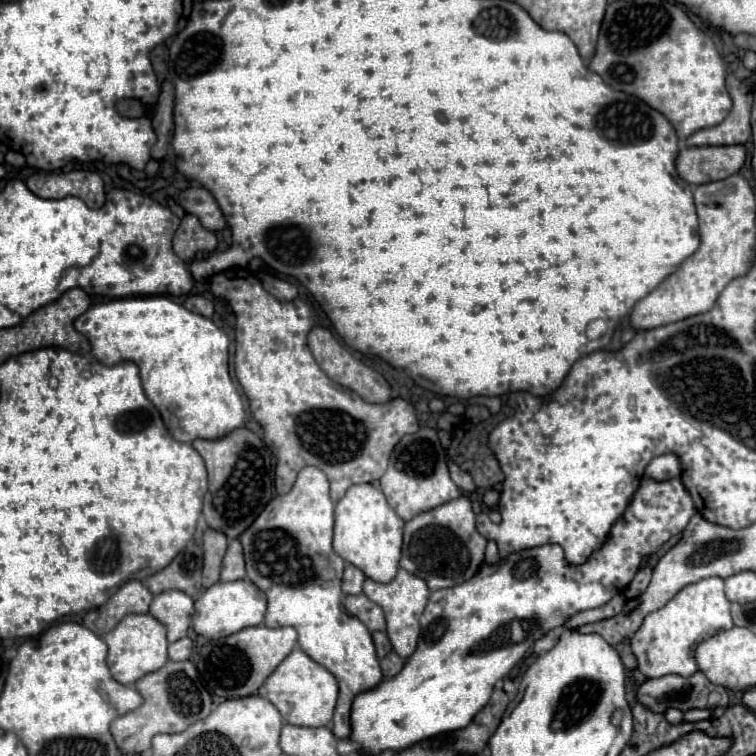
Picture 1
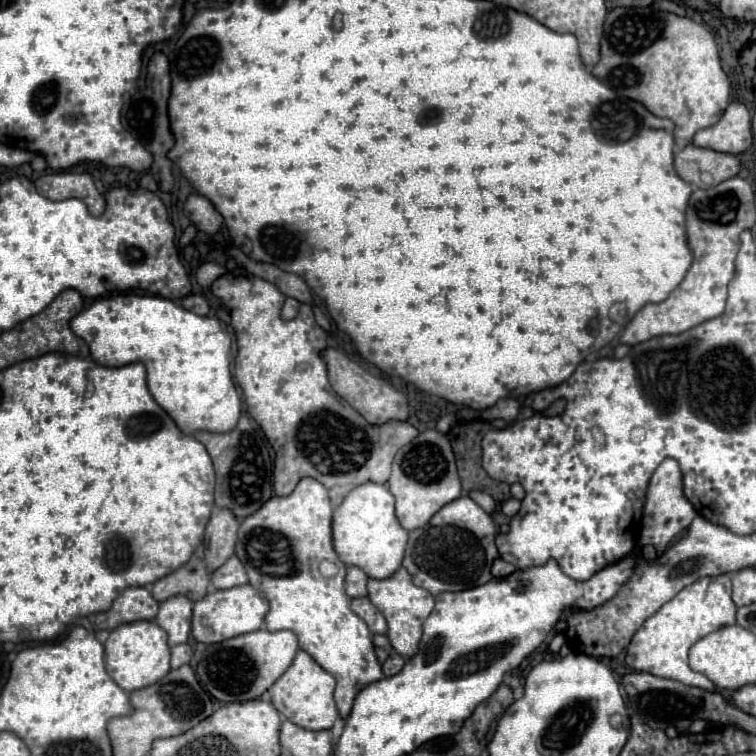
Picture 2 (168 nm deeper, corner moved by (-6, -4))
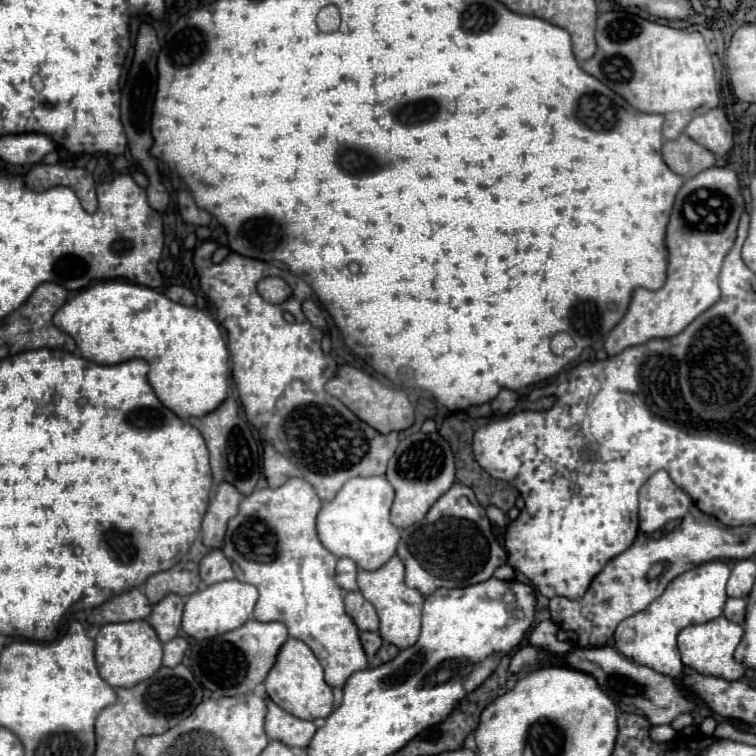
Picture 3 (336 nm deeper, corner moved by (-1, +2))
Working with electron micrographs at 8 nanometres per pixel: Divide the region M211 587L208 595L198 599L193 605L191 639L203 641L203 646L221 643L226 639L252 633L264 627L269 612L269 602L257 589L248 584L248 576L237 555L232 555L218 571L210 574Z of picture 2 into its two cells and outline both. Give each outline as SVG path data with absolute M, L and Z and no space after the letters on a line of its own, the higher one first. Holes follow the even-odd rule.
M232 555L223 566L219 567L218 571L210 574L211 587L216 590L223 590L239 585L248 584L248 576L237 555Z
M239 585L223 590L211 589L203 599L193 605L191 639L203 641L203 646L221 643L226 639L252 633L264 627L265 617L269 612L269 602L264 595L251 585Z

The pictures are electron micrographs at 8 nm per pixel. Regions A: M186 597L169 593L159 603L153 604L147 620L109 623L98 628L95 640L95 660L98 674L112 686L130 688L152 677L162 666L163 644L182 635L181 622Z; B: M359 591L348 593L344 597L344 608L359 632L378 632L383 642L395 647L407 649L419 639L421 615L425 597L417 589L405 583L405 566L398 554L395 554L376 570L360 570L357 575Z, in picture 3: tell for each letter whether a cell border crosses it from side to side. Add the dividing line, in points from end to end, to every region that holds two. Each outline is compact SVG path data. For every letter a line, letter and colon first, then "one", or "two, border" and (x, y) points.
A: two, border (147, 619), (147, 622), (162, 644)
B: two, border (359, 591), (375, 609), (378, 618), (377, 631)

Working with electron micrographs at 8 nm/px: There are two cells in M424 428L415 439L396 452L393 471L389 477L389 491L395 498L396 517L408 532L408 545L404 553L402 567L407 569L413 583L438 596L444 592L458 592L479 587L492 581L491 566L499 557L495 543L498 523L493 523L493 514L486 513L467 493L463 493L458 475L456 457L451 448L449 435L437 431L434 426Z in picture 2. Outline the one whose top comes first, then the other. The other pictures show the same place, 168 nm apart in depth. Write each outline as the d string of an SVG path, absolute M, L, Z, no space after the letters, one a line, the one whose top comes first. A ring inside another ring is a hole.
M434 426L425 428L428 427L430 429L421 429L415 439L399 448L388 480L389 491L395 498L396 517L407 532L425 527L441 507L463 494L449 435L437 431Z
M467 493L455 501L441 507L425 527L408 532L408 545L404 553L402 567L407 569L413 578L413 583L430 591L431 595L438 596L444 592L458 592L464 589L479 587L492 581L491 566L496 557L499 557L495 543L498 535L498 523L493 523L493 514L486 513Z

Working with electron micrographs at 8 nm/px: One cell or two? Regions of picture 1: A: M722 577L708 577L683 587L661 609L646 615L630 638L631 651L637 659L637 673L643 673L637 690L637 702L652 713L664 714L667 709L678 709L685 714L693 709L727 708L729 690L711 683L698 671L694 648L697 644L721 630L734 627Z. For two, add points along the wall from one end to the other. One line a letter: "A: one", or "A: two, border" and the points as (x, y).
A: two, border (697, 669), (688, 676), (669, 673), (658, 677), (643, 678)

